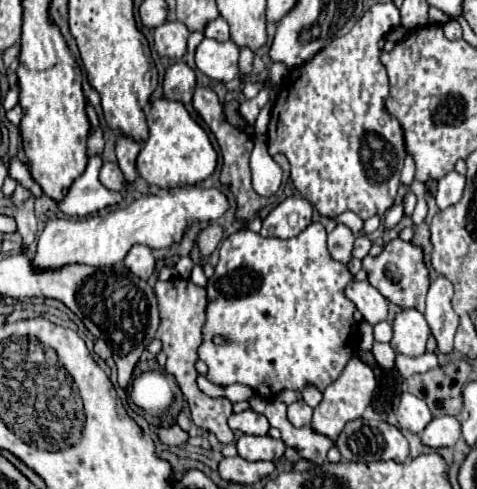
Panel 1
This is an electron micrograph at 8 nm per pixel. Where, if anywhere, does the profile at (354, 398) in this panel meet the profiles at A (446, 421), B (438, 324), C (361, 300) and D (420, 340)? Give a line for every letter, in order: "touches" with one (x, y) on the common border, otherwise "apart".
A: apart
B: apart
C: apart
D: apart

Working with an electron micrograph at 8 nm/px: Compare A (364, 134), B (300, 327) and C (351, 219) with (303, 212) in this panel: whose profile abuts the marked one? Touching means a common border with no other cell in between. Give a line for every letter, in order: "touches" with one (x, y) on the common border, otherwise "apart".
A: touches (307, 200)
B: touches (285, 238)
C: apart

